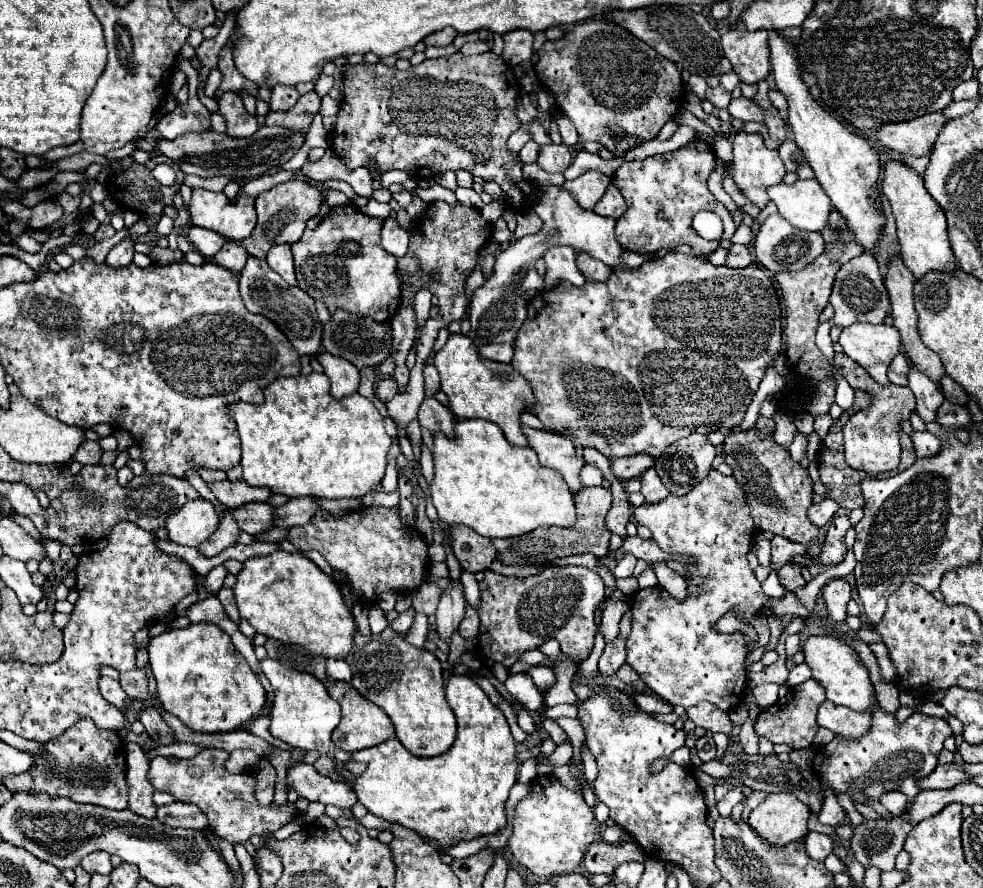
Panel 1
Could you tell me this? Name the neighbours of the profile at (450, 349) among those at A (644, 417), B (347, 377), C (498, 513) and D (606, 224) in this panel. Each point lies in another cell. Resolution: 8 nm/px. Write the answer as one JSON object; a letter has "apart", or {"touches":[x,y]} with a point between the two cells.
{"A":{"touches":[527,382]},"B":"apart","C":{"touches":[498,427]},"D":{"touches":[472,340]}}

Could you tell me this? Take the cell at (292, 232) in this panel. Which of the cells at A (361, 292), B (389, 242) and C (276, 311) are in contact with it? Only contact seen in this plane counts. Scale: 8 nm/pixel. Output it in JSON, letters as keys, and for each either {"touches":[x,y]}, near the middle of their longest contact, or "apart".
{"A":{"touches":[299,237]},"B":"apart","C":{"touches":[256,256]}}

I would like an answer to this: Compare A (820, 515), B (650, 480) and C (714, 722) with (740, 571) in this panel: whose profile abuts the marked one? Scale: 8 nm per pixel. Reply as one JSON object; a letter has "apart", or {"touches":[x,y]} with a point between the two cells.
{"A":"apart","B":{"touches":[659,501]},"C":{"touches":[710,703]}}

